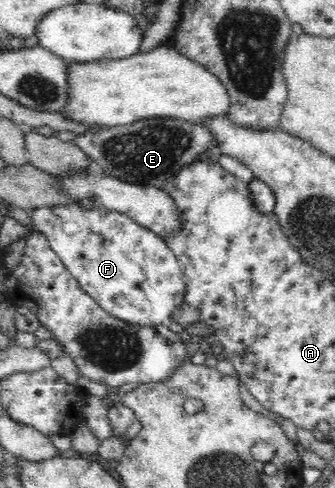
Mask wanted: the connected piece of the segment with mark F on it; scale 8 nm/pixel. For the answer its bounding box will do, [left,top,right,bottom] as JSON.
[29,203,186,326]

